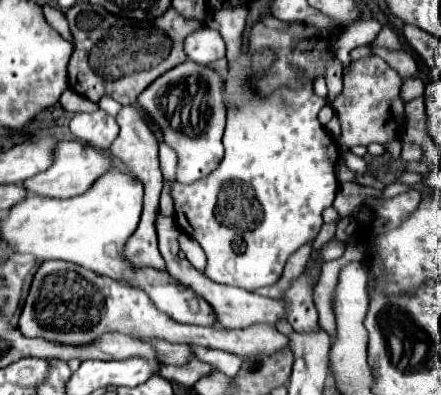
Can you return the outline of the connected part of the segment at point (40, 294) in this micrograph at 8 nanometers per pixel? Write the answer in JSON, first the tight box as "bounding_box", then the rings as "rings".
{"bounding_box":[17,261,289,357],"rings":[[[67,261],[41,263],[41,267],[37,269],[37,273],[33,277],[31,289],[27,293],[17,327],[21,329],[21,333],[25,333],[25,337],[45,337],[45,341],[57,341],[63,345],[87,345],[89,341],[97,341],[97,337],[101,337],[101,333],[121,333],[121,335],[129,335],[129,337],[161,337],[165,341],[185,341],[185,343],[203,345],[203,347],[211,347],[211,349],[223,349],[223,351],[229,351],[239,357],[247,357],[251,353],[253,355],[261,355],[261,353],[273,355],[281,347],[289,345],[289,339],[283,333],[279,333],[275,325],[249,325],[249,329],[223,329],[219,325],[199,327],[199,325],[177,323],[169,315],[159,311],[141,289],[121,285],[119,281],[97,275],[89,269],[71,265]]]}

